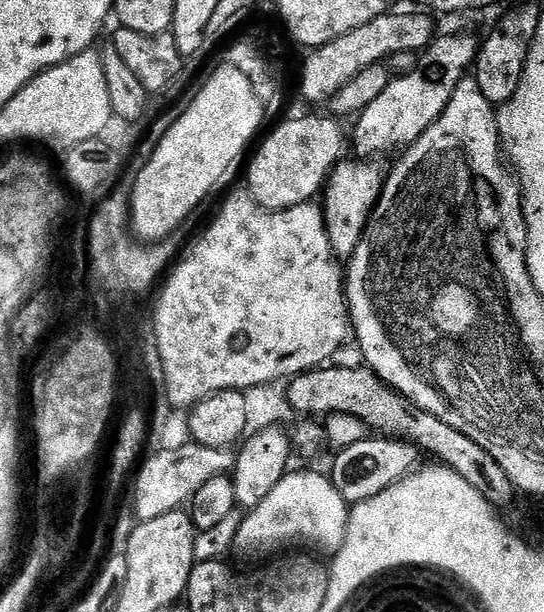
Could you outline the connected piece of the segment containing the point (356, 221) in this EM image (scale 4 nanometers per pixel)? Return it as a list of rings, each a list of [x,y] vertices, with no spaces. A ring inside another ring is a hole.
[[[339,160],[330,170],[328,180],[324,185],[326,230],[334,248],[334,256],[339,259],[353,257],[362,233],[366,229],[370,212],[374,210],[374,204],[378,201],[378,194],[382,192],[384,173],[381,173],[376,166],[370,165],[374,163],[358,161]]]

